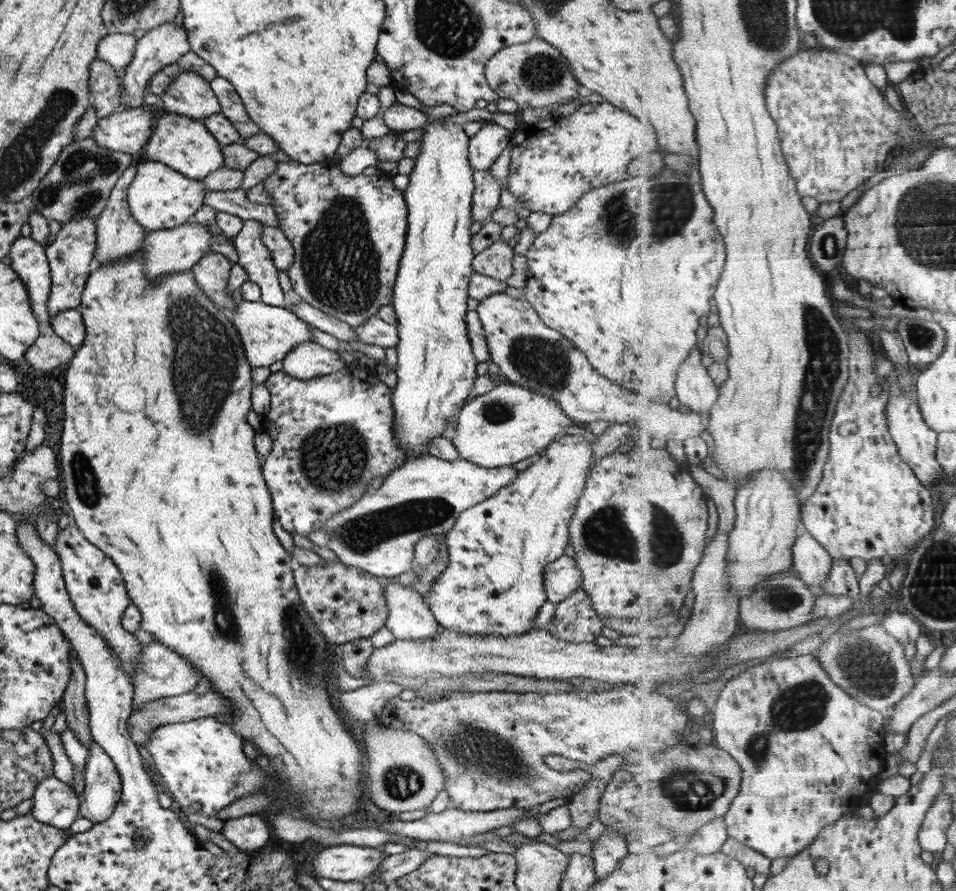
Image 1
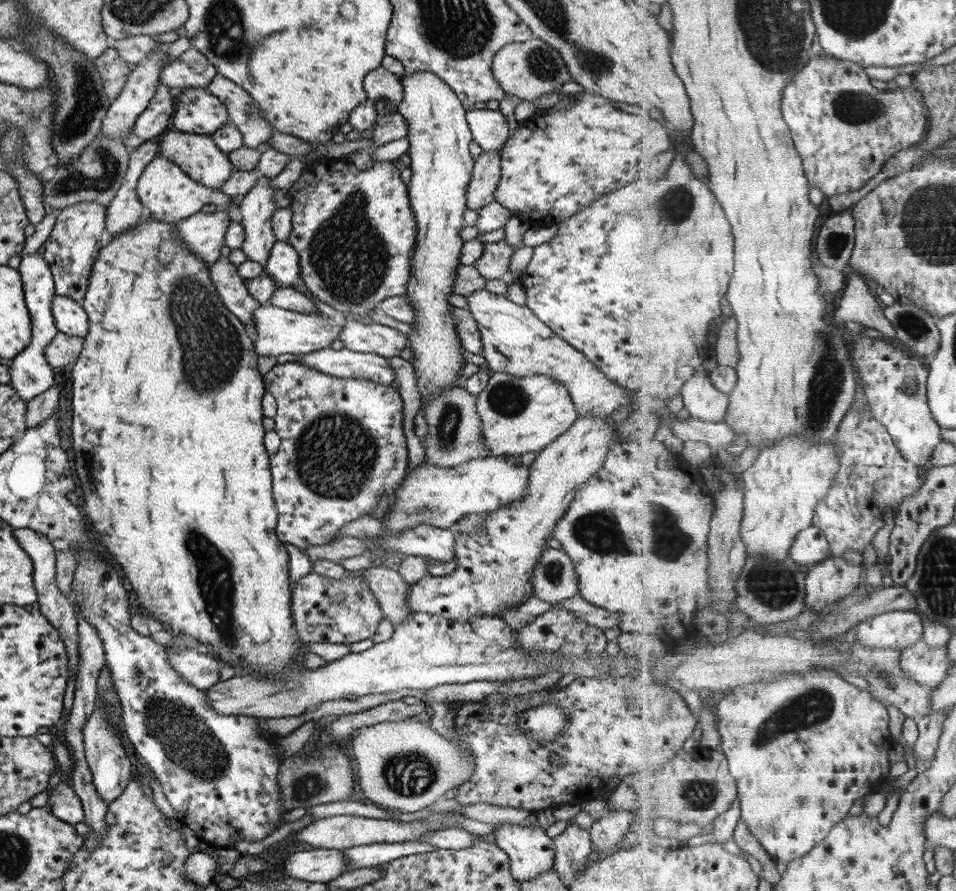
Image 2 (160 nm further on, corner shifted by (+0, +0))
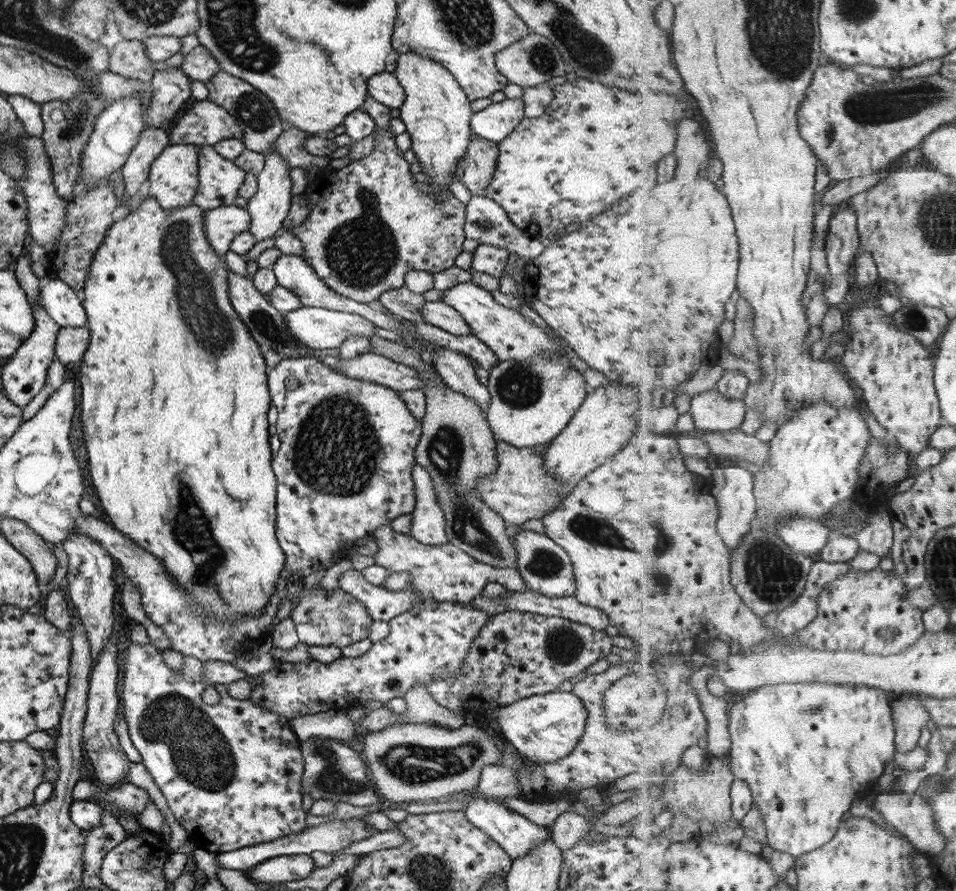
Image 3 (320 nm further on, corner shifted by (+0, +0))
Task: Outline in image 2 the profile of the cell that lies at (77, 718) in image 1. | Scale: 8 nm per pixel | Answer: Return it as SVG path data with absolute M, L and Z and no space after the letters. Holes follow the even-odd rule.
M30 528L11 529L17 544L27 553L32 562L32 581L37 595L37 604L39 604L40 613L49 621L49 624L55 628L59 639L65 645L65 652L68 658L68 672L76 674L78 663L78 641L79 636L76 631L76 614L72 610L72 605L66 596L57 588L55 576L55 559L56 554L51 547L51 541L39 532Z

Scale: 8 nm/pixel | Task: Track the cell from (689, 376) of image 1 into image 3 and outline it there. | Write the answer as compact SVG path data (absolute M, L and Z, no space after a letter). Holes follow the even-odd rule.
M713 388L693 396L689 412L699 431L733 431L741 428L747 408L744 400L729 399Z

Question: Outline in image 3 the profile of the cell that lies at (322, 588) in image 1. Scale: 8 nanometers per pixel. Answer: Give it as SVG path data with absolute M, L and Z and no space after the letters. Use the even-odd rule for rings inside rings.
M319 585L304 587L297 605L288 616L293 621L299 643L308 646L342 647L368 638L372 618L367 609L347 592L341 589L324 591Z

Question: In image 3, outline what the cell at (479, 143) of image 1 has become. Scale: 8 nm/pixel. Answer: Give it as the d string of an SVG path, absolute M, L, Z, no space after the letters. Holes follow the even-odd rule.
M503 99L473 112L470 118L472 133L479 138L498 143L503 140L524 117L523 101Z

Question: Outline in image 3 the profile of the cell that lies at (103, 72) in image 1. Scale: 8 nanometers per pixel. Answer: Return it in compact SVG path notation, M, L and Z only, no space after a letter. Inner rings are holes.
M123 40L116 43L108 55L107 70L125 78L149 82L154 73L152 64L140 40Z

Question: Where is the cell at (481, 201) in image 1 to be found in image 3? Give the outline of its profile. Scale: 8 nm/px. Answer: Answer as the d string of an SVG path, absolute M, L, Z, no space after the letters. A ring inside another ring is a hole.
M475 137L469 141L464 152L461 182L473 196L481 195L489 184L497 162L498 148L496 143L484 138Z

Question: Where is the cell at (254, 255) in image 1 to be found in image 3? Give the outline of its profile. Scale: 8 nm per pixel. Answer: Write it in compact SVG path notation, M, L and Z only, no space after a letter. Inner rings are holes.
M271 147L263 153L265 156L264 165L256 176L257 188L255 194L251 198L247 198L247 205L244 207L250 216L250 225L247 231L252 234L256 242L273 236L282 228L281 222L287 216L290 209L290 198L292 197L289 193L289 188L291 188L289 170L291 167L285 164L285 160L279 156L277 151L272 151Z

